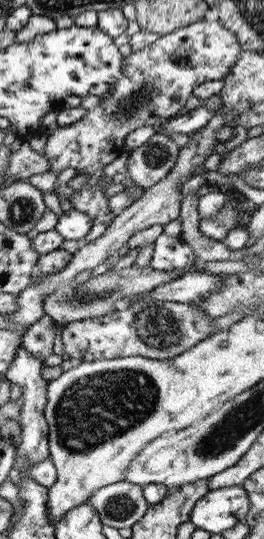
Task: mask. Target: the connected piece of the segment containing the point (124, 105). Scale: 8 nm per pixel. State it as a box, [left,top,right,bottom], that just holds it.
[43,16,240,183]

